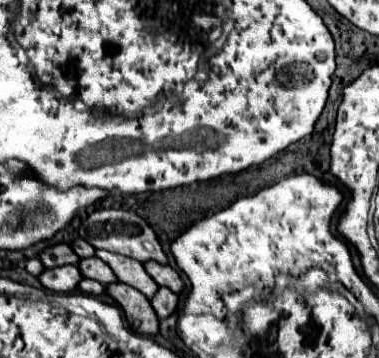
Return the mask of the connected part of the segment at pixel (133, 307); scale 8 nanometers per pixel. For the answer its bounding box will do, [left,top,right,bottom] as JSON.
[107,282,159,334]

